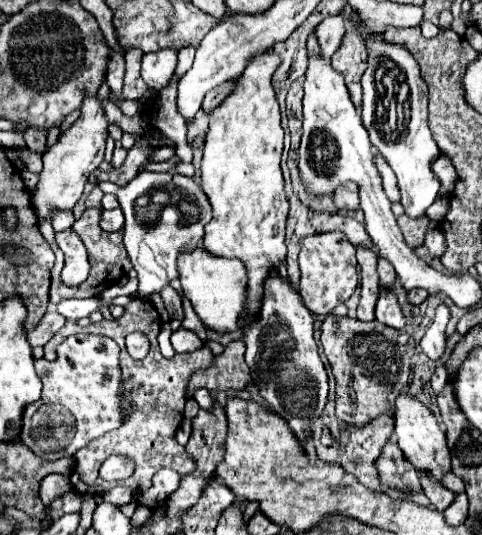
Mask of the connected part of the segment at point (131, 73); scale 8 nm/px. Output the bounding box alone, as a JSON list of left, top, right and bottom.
[123,46,148,100]

